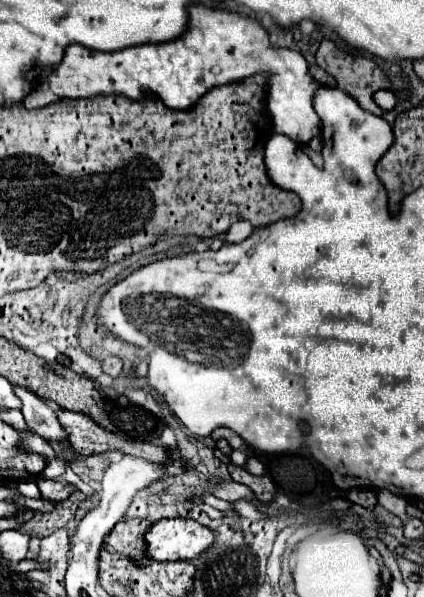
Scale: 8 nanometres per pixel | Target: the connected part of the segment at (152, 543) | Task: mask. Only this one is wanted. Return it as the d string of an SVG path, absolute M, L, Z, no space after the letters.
M161 519L147 531L147 547L155 561L183 561L211 549L215 537L215 531L195 519Z

